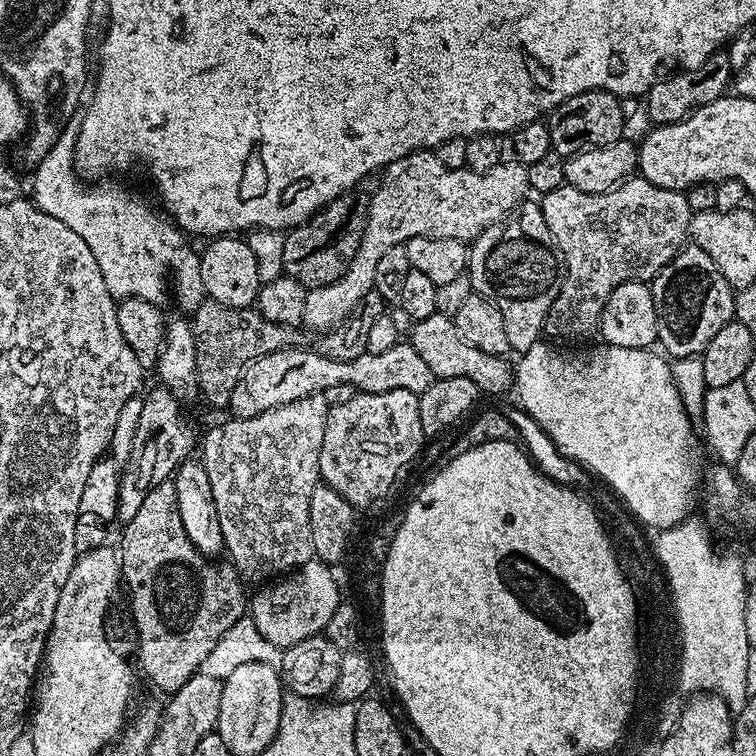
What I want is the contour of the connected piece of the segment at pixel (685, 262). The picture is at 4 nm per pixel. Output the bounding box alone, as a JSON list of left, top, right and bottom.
[650,243,736,358]

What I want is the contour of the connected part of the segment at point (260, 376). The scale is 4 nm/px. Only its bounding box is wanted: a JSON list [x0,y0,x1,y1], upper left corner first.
[231,342,434,418]

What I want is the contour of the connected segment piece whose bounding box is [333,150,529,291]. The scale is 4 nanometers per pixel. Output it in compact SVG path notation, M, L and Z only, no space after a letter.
M421 150L403 156L383 169L372 200L367 201L368 221L360 245L344 275L333 281L336 288L374 288L374 270L378 258L395 244L404 245L410 238L454 238L471 242L491 225L498 224L518 205L529 191L528 169L522 164L502 164L489 172L471 172L469 168L444 168L435 151Z

